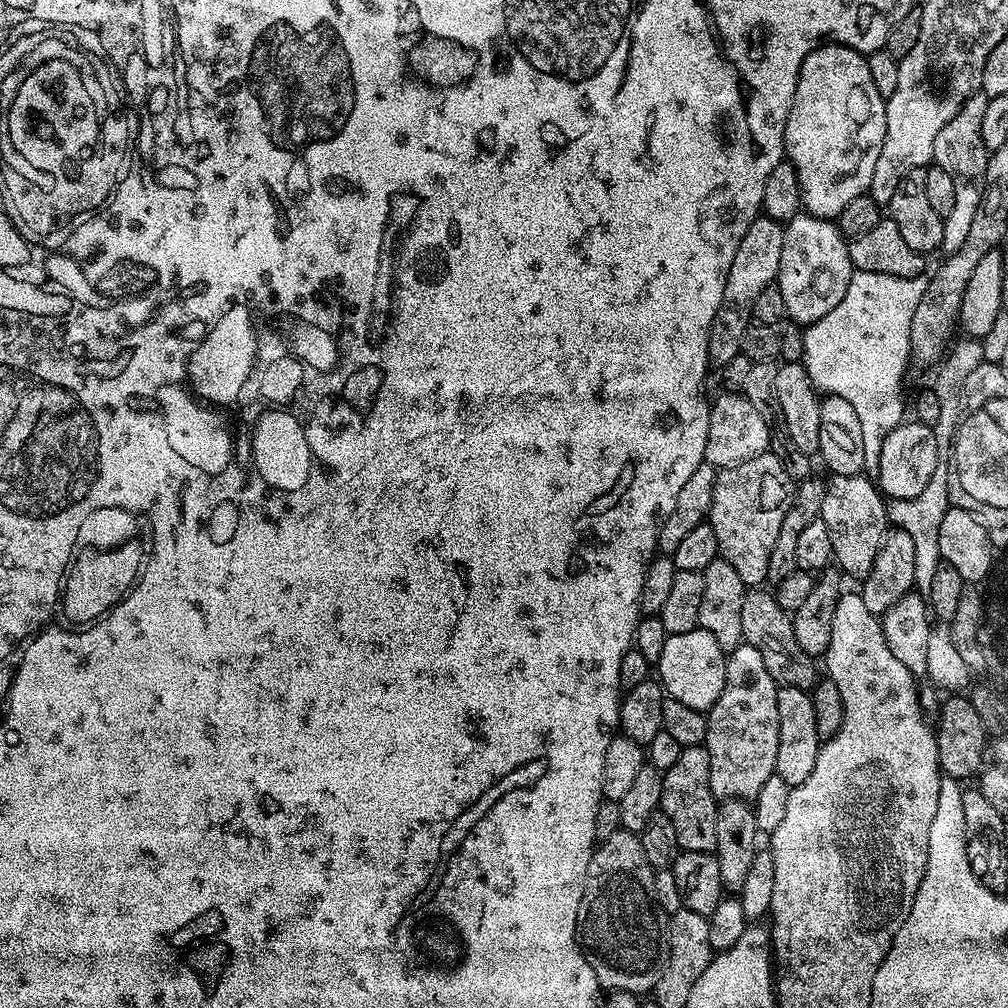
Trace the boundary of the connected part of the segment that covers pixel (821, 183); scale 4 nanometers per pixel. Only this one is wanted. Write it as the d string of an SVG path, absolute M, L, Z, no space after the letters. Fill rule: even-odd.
M824 44L806 54L784 131L784 155L796 172L803 211L811 216L836 218L843 208L850 207L860 195L863 197L867 193L870 178L874 178L874 165L878 163L878 154L882 154L882 142L886 138L885 103L886 98L878 94L874 78L870 78L865 53L841 44Z

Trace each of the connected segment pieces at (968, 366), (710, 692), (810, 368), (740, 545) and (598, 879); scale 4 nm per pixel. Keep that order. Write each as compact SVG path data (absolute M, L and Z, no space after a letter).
M959 337L953 348L947 351L946 357L939 365L939 372L932 382L932 389L938 397L941 413L938 414L938 422L935 423L933 432L937 443L938 461L930 482L920 494L913 500L894 500L887 505L889 523L893 527L906 530L914 543L914 574L915 587L922 592L929 588L930 581L934 576L940 559L938 550L938 531L942 524L942 518L950 507L948 502L948 478L951 472L949 456L952 450L953 434L956 432L958 418L960 417L960 406L962 403L963 386L967 375L971 370L985 361L983 346L977 337Z
M698 626L686 634L674 634L666 638L666 646L662 646L662 658L658 665L658 680L671 699L690 706L690 710L707 713L714 702L718 702L726 686L727 665L726 653L722 646L718 646L718 642L714 642L714 634Z
M853 271L850 286L846 286L842 302L838 302L838 306L834 306L834 310L830 310L826 318L803 329L804 369L810 374L810 382L817 392L846 398L846 402L854 406L854 411L858 414L858 423L862 425L864 472L868 474L876 471L880 447L886 434L897 428L906 416L906 400L904 404L904 392L900 387L904 384L904 371L910 368L910 322L914 318L914 310L918 310L918 302L922 302L922 294L927 285L928 281L923 275L898 278L890 274Z
M771 450L758 454L746 462L738 462L738 466L719 469L714 482L714 498L710 502L707 523L712 525L714 538L718 538L719 559L730 562L734 566L738 578L746 586L760 586L768 580L770 566L770 550L774 550L774 542L778 539L778 529L782 527L782 518L786 518L786 510L792 501L794 481L790 474L778 462Z
M618 831L597 843L586 874L582 902L578 906L578 943L590 962L601 989L614 992L651 993L668 962L669 913L658 906L654 894L656 872L648 863L642 842L635 832Z

